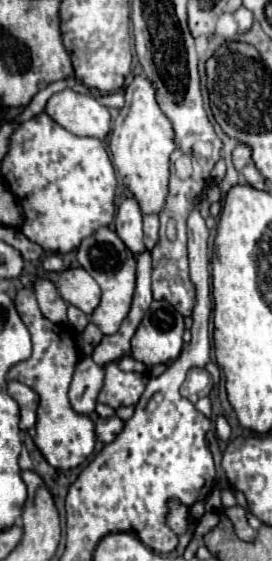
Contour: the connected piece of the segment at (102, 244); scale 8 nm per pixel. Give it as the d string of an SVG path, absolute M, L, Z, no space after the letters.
M101 227L95 231L91 237L85 237L81 245L75 251L77 263L97 281L101 287L101 303L91 313L91 321L101 329L103 335L113 335L119 331L123 319L129 313L133 291L135 291L135 255L125 247L125 243L119 239L115 229L111 227Z

